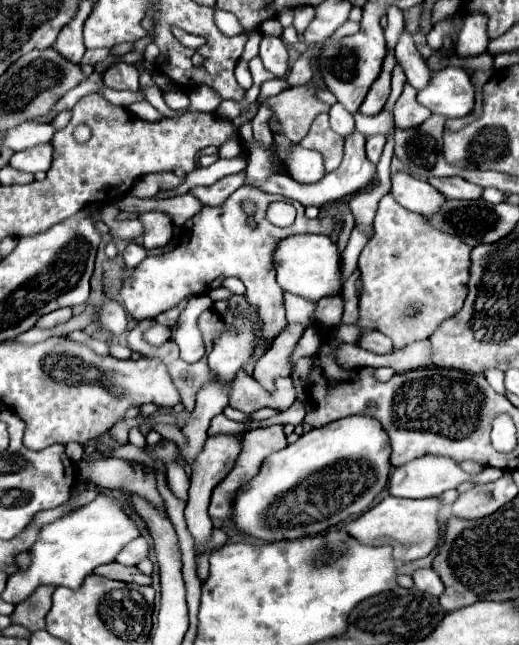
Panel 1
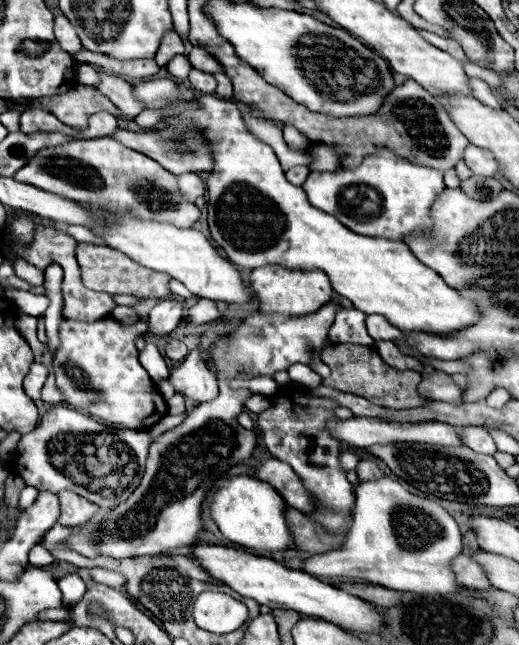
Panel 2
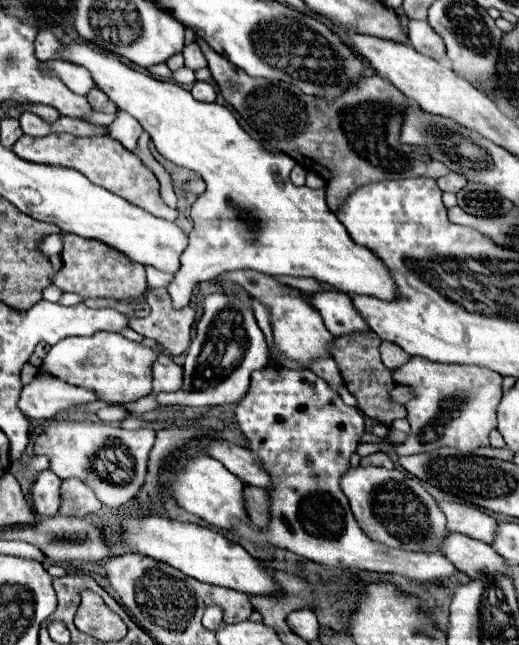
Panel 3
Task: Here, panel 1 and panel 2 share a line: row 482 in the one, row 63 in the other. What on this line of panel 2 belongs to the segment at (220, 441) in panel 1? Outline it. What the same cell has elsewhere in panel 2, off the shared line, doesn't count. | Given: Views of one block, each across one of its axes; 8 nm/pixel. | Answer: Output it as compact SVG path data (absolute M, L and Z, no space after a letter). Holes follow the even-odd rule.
M194 46L192 52L188 54L188 60L190 60L192 68L196 68L196 70L204 70L204 72L208 72L208 74L222 72L222 66L220 66L204 48Z

